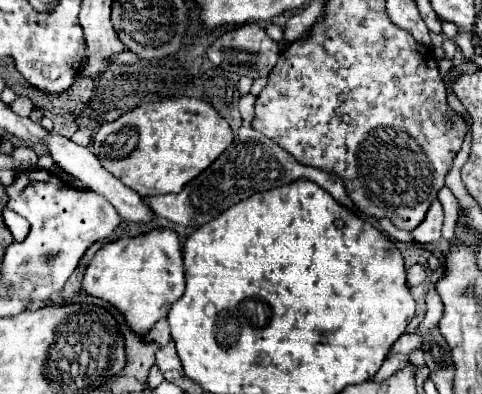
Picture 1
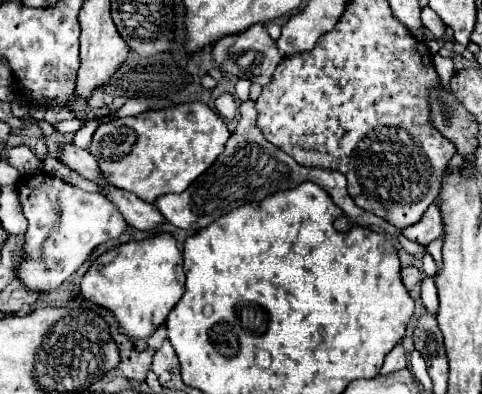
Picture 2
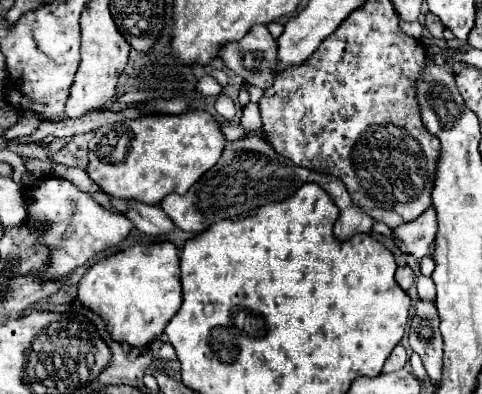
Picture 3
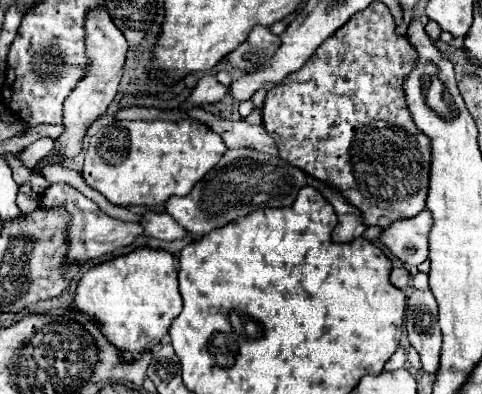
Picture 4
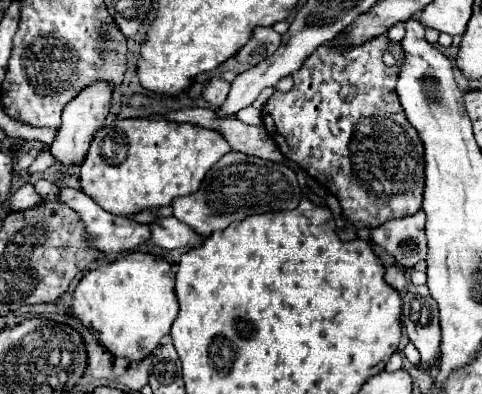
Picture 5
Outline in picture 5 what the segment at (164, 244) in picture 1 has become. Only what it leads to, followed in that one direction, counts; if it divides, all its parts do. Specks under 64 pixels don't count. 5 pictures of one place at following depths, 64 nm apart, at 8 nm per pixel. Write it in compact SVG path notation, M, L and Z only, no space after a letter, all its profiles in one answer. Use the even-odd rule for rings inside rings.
M144 252L126 254L86 272L72 294L74 316L86 328L92 328L114 356L126 356L134 362L148 356L160 344L162 336L170 332L178 308L172 264Z

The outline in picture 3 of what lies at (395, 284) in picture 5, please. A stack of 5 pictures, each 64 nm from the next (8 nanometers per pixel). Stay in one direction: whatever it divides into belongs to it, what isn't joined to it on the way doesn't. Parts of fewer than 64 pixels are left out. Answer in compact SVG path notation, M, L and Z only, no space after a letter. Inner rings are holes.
M410 266L398 268L398 270L396 270L396 282L398 282L404 290L408 290L408 288L416 282L416 272L414 272Z

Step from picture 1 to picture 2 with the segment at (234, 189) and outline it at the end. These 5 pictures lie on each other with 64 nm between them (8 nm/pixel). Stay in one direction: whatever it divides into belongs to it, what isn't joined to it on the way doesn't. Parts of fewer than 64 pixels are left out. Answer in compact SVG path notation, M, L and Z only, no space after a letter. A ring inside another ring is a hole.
M246 100L246 102L240 102L240 122L238 122L234 134L230 136L224 152L216 158L216 162L200 178L196 178L184 192L164 194L154 202L154 206L160 210L164 220L168 220L170 224L174 224L178 228L186 228L186 230L200 230L200 228L206 228L208 224L212 224L214 220L218 220L220 216L228 214L232 208L262 200L264 196L274 194L274 192L296 188L298 184L302 184L306 180L324 188L332 196L332 200L344 212L348 212L352 218L358 218L362 214L362 210L348 196L346 178L340 172L328 172L328 170L320 170L320 168L300 166L292 156L288 156L274 144L270 144L262 136L260 128L256 126L254 102Z

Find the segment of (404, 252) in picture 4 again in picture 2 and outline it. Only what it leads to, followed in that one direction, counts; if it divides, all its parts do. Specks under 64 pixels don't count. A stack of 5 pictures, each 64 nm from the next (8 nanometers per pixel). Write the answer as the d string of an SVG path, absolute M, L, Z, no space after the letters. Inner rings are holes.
M430 204L428 212L424 212L422 220L416 222L412 228L404 228L402 234L418 244L430 244L432 240L442 236L442 216L438 204Z

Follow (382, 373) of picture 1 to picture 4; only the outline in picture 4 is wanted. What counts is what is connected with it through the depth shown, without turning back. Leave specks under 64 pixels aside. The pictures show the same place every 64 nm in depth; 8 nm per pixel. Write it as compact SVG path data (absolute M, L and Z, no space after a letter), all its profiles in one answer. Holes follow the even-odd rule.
M398 348L394 352L394 356L386 362L384 370L398 370L398 368L404 368L406 366L406 350L404 348Z

